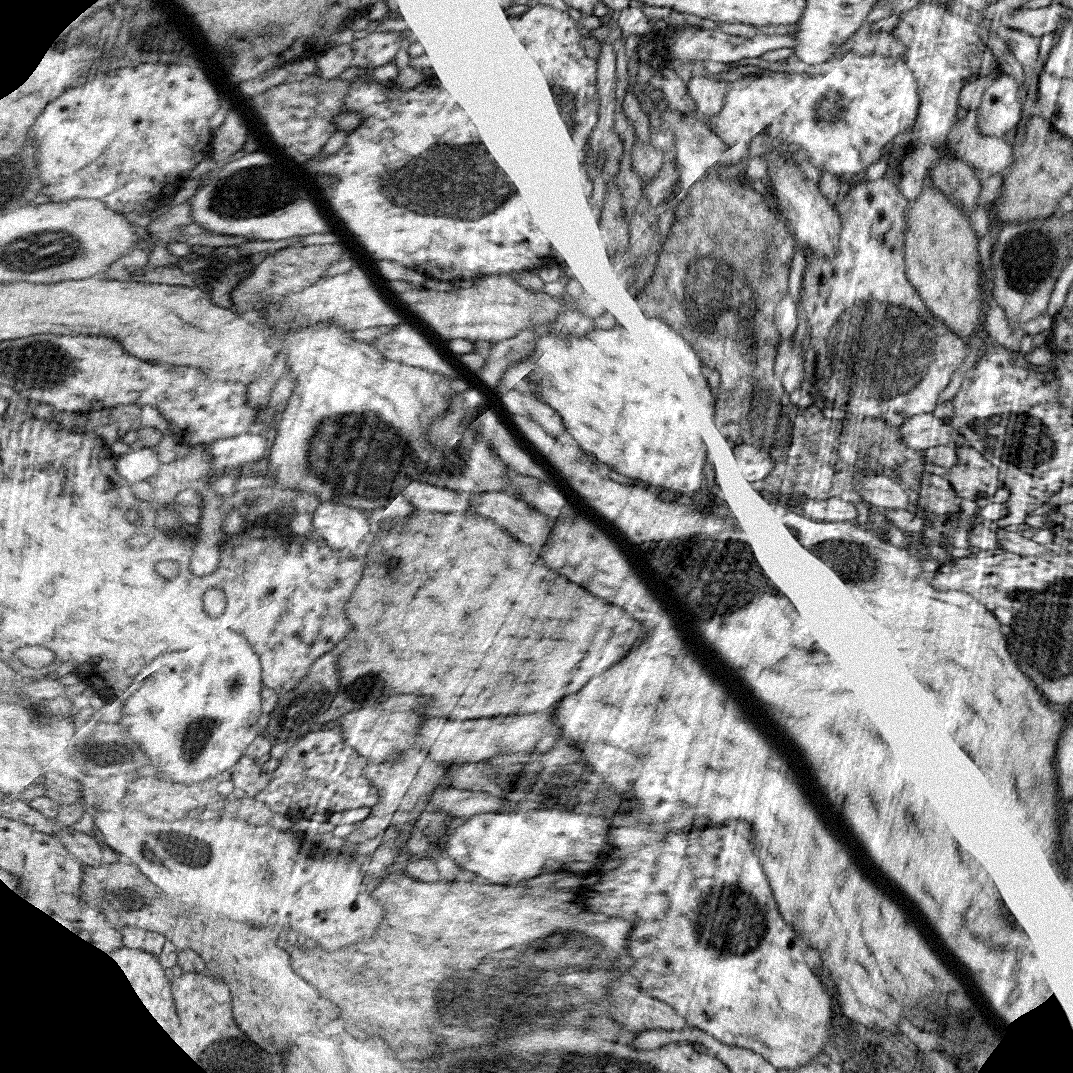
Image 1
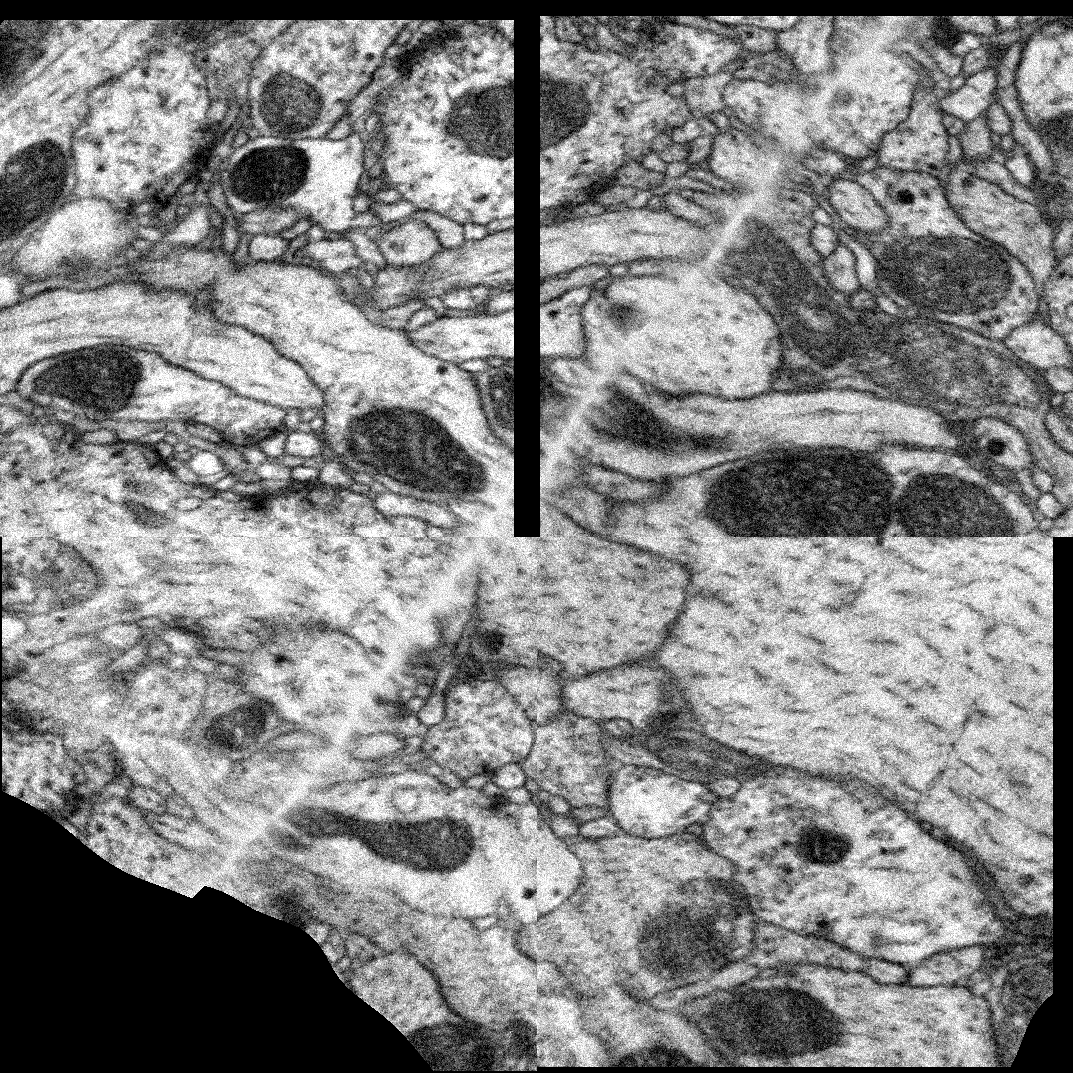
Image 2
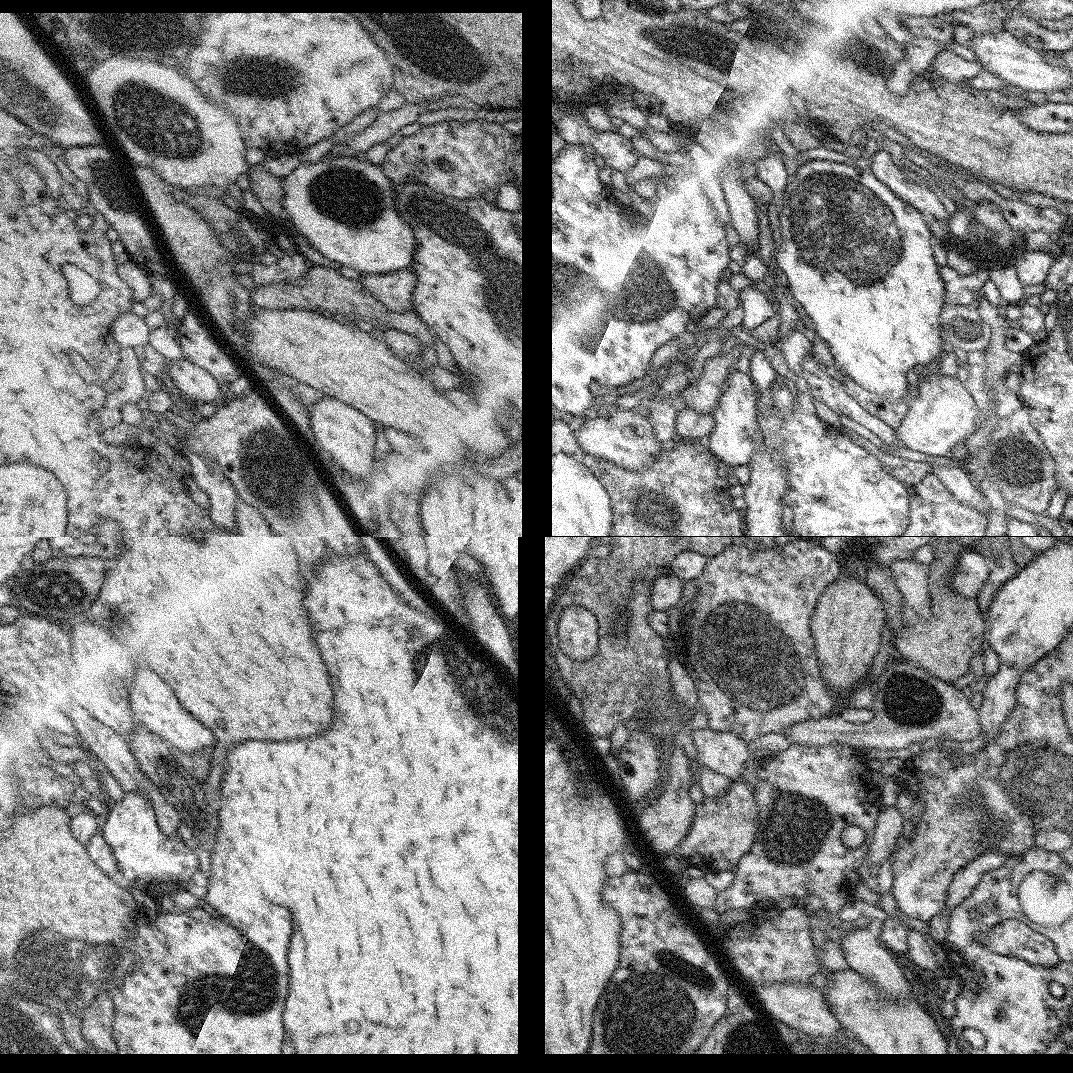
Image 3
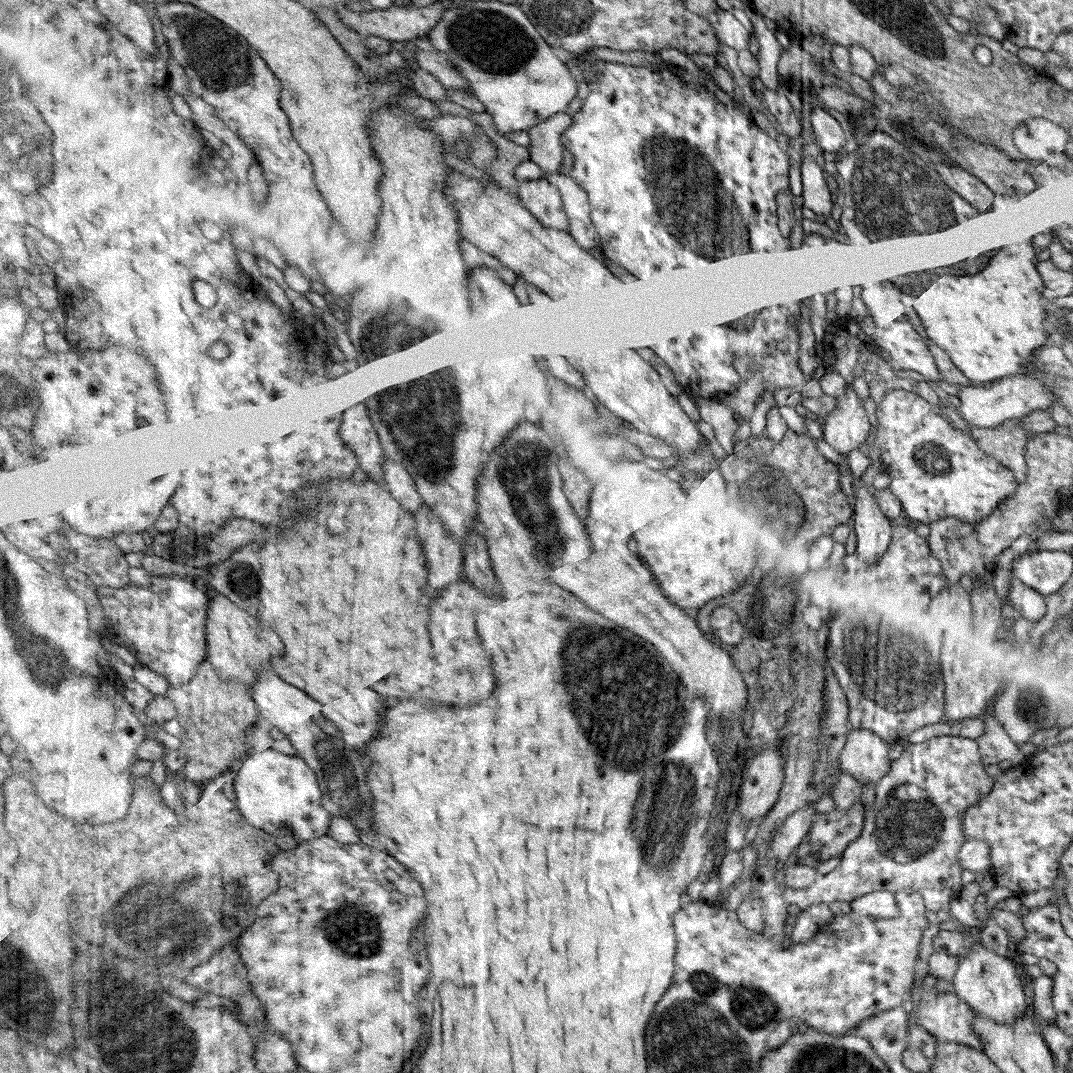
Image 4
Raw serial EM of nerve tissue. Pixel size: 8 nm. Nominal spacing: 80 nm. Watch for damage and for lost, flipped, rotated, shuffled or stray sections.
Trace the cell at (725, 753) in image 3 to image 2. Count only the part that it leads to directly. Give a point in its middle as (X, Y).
(1039, 346)

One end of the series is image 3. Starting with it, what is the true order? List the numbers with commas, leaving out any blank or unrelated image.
3, 1, 4, 2

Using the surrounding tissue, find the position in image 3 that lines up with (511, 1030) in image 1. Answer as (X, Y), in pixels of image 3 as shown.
(34, 1008)

